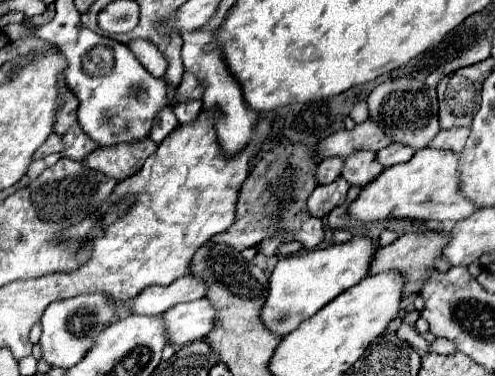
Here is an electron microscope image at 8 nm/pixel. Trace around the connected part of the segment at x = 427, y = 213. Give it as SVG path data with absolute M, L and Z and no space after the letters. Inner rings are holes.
M425 147L417 151L407 163L387 167L365 185L357 199L349 205L349 215L361 223L385 221L385 219L419 219L419 221L461 221L475 213L479 207L469 203L459 193L459 175L457 175L457 155L451 151Z

